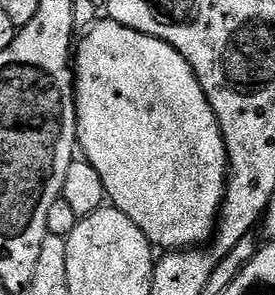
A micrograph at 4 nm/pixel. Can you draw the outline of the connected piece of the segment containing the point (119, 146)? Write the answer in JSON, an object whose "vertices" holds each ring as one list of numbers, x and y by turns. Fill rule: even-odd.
{"vertices":[[99,19,96,27,92,27,92,31,85,33,77,42,72,68,74,71,74,102,78,112,78,149,86,152,83,153,84,160,92,163,92,167,96,167,96,171,100,174,107,202,124,215,128,215,128,219,132,219,132,223,136,223,136,227,140,227,140,231,144,231,151,246,157,247,159,250,162,248,162,251,177,251,205,246,214,234,214,227,218,222,218,212,222,209,228,166,226,164,226,144,224,135,220,131,220,123,196,79,192,67,188,67,185,59,168,43,144,35,135,29,124,27,115,21]]}

